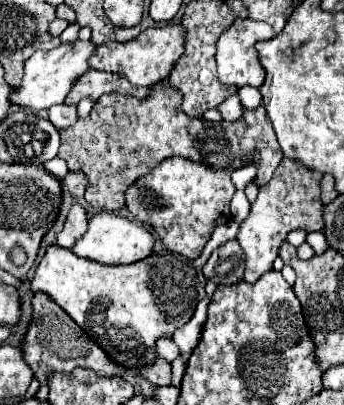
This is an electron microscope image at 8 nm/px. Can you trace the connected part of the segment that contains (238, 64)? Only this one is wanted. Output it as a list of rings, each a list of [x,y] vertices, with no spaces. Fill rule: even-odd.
[[[235,19],[235,23],[217,41],[217,77],[219,77],[219,81],[227,83],[227,85],[237,85],[237,87],[243,87],[243,85],[259,87],[265,79],[265,69],[261,67],[253,45],[257,41],[271,39],[273,35],[275,35],[273,29],[263,21]]]

